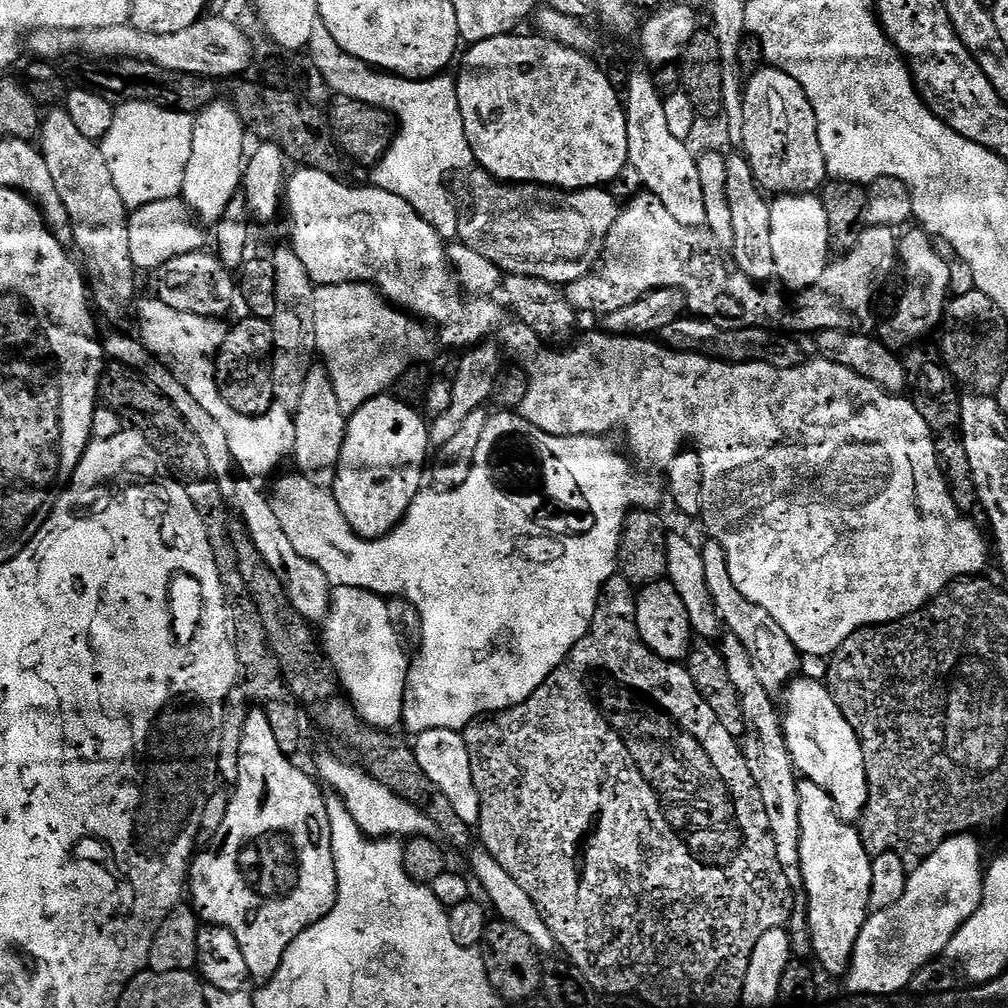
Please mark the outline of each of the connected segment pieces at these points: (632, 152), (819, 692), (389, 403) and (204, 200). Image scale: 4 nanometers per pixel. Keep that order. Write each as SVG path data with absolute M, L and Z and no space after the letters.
M633 71L628 77L628 87L626 89L626 134L628 135L628 162L633 164L638 170L643 187L649 192L653 192L666 206L666 211L682 222L682 226L690 228L703 228L706 225L706 202L702 202L702 181L698 178L698 166L696 165L698 156L694 151L688 149L689 145L685 141L674 138L666 126L666 110L662 99L662 92L656 89L656 84L644 72Z
M793 679L783 693L783 696L785 695L785 708L784 706L782 708L782 723L784 737L792 755L792 763L795 764L797 773L803 779L822 786L822 790L826 790L826 794L830 794L830 798L836 807L836 813L843 820L859 821L864 812L864 807L868 804L868 779L866 778L862 746L858 742L858 734L854 734L854 726L850 726L850 722L846 722L842 710L838 710L834 698L828 693L827 683L820 681L819 684L816 680L800 679Z
M392 394L375 396L347 417L336 481L330 491L338 502L338 510L342 510L346 522L362 538L376 540L379 536L394 530L414 502L414 498L422 491L423 484L420 483L426 480L426 465L430 460L428 430L429 425L425 417L413 405L404 404Z
M217 100L192 121L190 162L184 175L182 199L205 225L215 226L241 189L246 163L244 136L246 129L240 115L227 101Z

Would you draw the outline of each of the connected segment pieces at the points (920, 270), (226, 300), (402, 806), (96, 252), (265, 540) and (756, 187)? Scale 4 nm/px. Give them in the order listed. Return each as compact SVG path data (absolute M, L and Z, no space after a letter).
M919 226L909 227L899 237L898 260L901 265L904 263L904 276L908 281L904 284L904 293L900 296L900 305L897 306L892 321L881 326L878 338L887 348L904 350L923 341L920 339L927 332L932 332L935 328L937 331L941 327L950 299L951 282L950 270L936 252L933 237Z
M208 250L176 256L161 268L155 269L151 276L152 288L156 291L153 292L155 299L186 314L224 318L231 310L232 303L237 303L238 300L237 277L223 264L219 256Z
M324 756L316 764L317 773L315 772L315 775L325 785L328 783L332 787L331 791L340 797L346 810L350 810L350 818L354 818L354 822L358 822L361 832L365 832L369 838L435 837L437 835L434 822L430 822L428 815L422 810L418 810L418 806L398 798L398 794L386 790L386 786L382 786L382 782L378 782L374 777L368 775L355 763L352 764L347 764L346 761L339 760L336 756Z
M60 106L43 113L38 147L46 158L46 166L54 177L54 187L58 189L62 206L66 206L66 214L72 223L71 243L76 244L75 251L82 257L82 264L90 281L90 296L94 301L95 311L99 315L101 312L102 315L109 316L112 320L120 320L124 311L131 306L132 299L133 304L137 299L138 269L130 258L130 209L118 195L114 178L110 174L110 166L99 143L85 138L71 120L68 111Z
M242 478L236 480L235 503L240 503L240 516L244 519L243 531L248 533L248 537L254 542L258 554L278 574L278 582L286 590L286 598L294 602L294 610L302 614L309 622L322 622L328 617L328 604L332 601L332 588L329 585L326 574L314 566L307 558L302 558L298 550L294 550L290 538L282 531L282 526L278 523L278 518L274 515L274 510L267 495L262 496L258 489L248 480Z
M742 154L727 157L726 186L728 187L730 214L734 216L734 242L730 255L736 259L735 267L751 280L768 282L764 280L769 279L771 281L775 277L776 267L772 243L770 243L770 204L760 185L756 183L748 160Z

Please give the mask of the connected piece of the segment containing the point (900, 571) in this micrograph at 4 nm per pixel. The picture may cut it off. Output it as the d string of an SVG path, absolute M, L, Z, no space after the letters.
M520 330L517 334L516 348L520 352L524 352L518 360L519 367L524 369L524 373L528 376L528 393L522 402L519 411L526 414L534 426L538 426L538 430L545 431L550 435L578 435L578 436L603 436L607 437L608 432L612 432L615 428L621 428L624 436L628 439L630 447L636 451L636 456L640 460L644 460L648 456L648 452L652 452L652 456L656 460L667 462L678 455L685 447L687 440L693 440L695 451L700 454L702 462L702 510L699 519L704 520L704 528L709 532L711 539L715 543L721 544L726 550L726 562L730 566L730 582L734 582L734 586L738 586L738 594L742 594L742 598L750 598L750 602L754 602L754 606L762 606L762 610L766 610L766 614L770 614L770 618L774 618L774 622L778 622L778 626L782 626L782 630L786 630L786 638L790 638L790 642L794 642L796 651L808 656L824 656L831 657L833 652L838 650L838 646L842 646L842 642L846 642L846 638L850 638L850 634L854 634L860 628L870 628L882 624L889 624L895 620L901 620L903 616L908 616L911 612L917 612L922 606L926 606L934 597L944 588L949 588L955 580L963 580L965 578L976 578L981 575L980 572L988 564L988 556L990 560L990 544L982 533L976 529L974 521L970 520L965 513L960 512L955 504L955 499L948 492L947 483L943 478L942 471L939 469L939 455L936 449L937 437L934 435L932 428L926 422L926 418L922 418L922 414L918 414L918 410L912 405L911 399L905 398L900 394L887 392L885 388L880 388L874 382L870 382L866 378L862 378L852 368L838 366L829 360L821 360L813 358L812 361L802 362L797 368L775 368L769 364L728 364L724 360L711 360L709 356L699 356L696 352L674 352L671 348L664 347L663 344L652 338L637 338L635 336L614 336L603 330L592 332L589 336L581 335L571 346L565 347L563 350L553 350L551 347L545 346L540 342L531 342L529 333Z

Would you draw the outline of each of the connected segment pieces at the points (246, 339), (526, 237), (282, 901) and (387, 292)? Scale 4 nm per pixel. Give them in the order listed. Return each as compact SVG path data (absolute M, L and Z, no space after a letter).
M246 316L235 327L232 326L223 346L217 353L216 376L222 398L238 412L246 416L264 416L270 410L272 398L272 350L273 350L273 328L271 321L265 317Z
M483 170L473 171L471 176L472 216L465 215L460 221L459 243L478 250L501 273L542 278L557 286L573 284L592 271L594 253L603 245L621 209L608 190L506 184Z
M253 707L246 718L246 730L242 730L236 793L231 793L226 819L218 826L218 834L195 853L186 881L190 896L192 892L190 904L197 917L205 925L225 928L235 934L246 958L248 975L253 981L260 980L256 982L271 980L290 942L302 930L330 914L338 890L325 793L320 793L321 785L311 775L308 777L292 763L296 762L282 754L264 711Z
M297 167L295 171L293 171L286 180L286 216L288 212L288 228L292 231L290 251L302 262L302 266L306 266L306 274L310 274L313 284L319 286L321 284L365 283L375 288L389 304L401 310L407 310L413 317L419 318L429 325L431 325L430 323L437 324L437 326L441 328L441 338L444 340L453 340L453 342L460 347L460 350L467 349L469 346L479 345L491 337L488 335L491 334L492 327L500 320L499 306L492 301L492 298L485 298L480 294L473 295L471 298L465 295L458 283L457 277L454 275L452 265L448 263L446 241L437 234L428 222L417 214L414 206L410 206L405 200L398 198L398 194L390 194L386 190L375 186L367 186L368 188L351 188L350 185L343 184L345 182L343 179L331 176L330 174L322 174L322 170Z

